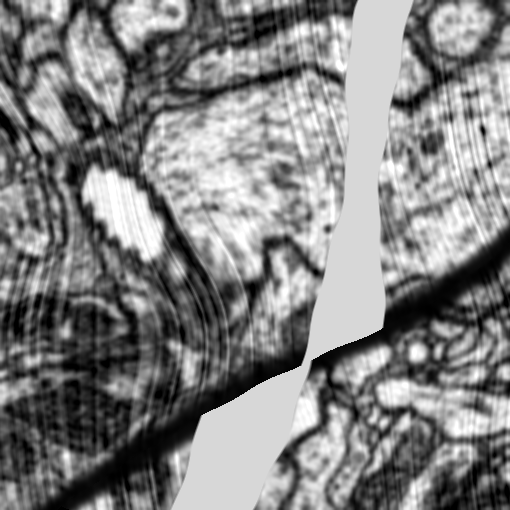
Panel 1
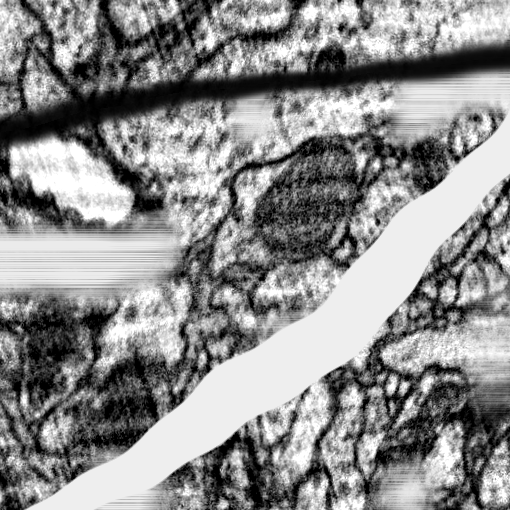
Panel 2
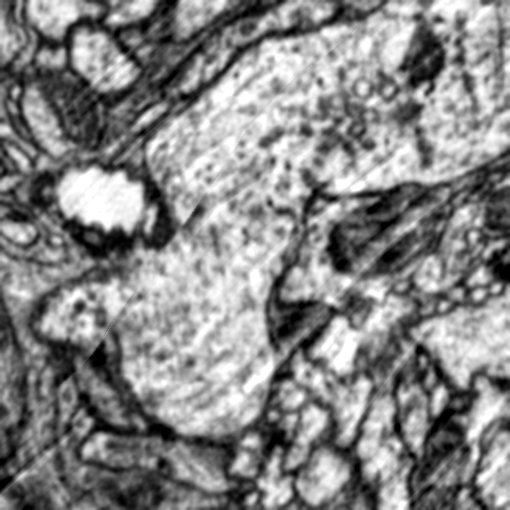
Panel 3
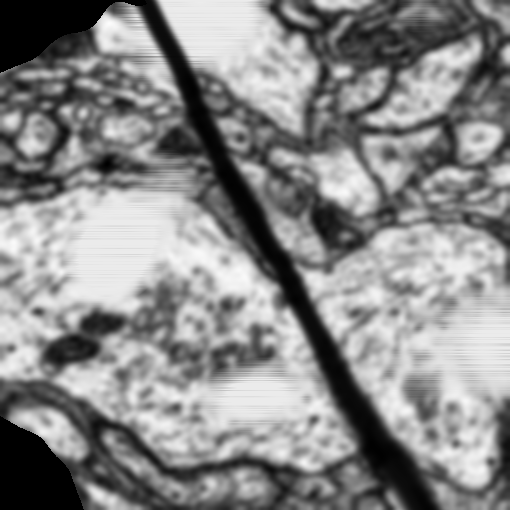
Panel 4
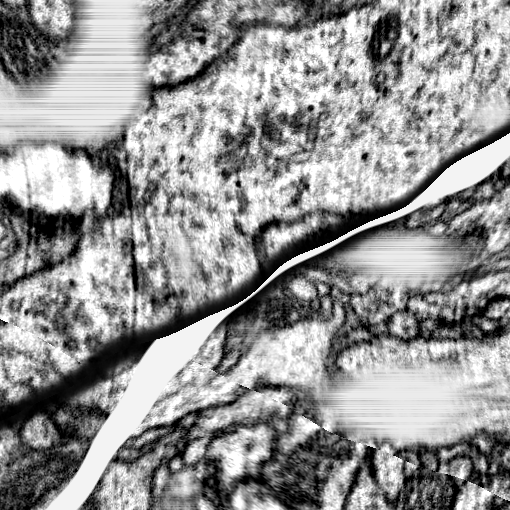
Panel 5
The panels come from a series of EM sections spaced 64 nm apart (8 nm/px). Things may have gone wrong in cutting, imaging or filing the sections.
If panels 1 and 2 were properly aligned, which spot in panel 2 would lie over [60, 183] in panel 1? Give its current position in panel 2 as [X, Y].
[4, 167]

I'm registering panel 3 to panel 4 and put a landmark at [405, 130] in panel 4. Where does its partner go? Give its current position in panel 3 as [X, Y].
[362, 437]

